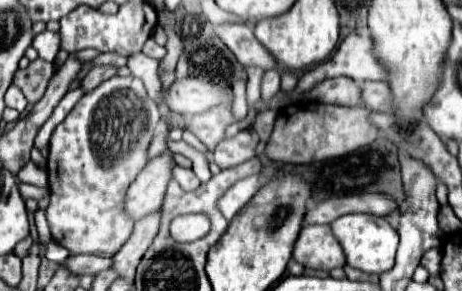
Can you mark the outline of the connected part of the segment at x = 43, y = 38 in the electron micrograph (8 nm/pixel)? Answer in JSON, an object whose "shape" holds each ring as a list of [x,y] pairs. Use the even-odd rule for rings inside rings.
{"shape":[[[45,30],[41,34],[35,36],[33,40],[33,46],[37,48],[39,56],[53,62],[55,56],[57,56],[57,50],[59,50],[59,44],[61,44],[61,38],[57,32],[51,32],[51,30]]]}

